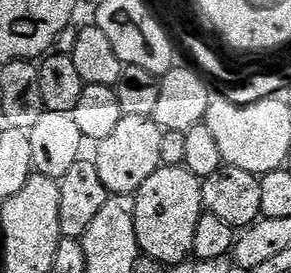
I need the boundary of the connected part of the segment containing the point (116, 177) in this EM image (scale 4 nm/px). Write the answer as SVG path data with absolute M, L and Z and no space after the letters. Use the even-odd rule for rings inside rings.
M123 116L108 138L97 141L98 153L93 153L92 159L109 192L115 196L133 196L144 182L148 182L148 178L152 178L152 174L156 174L158 168L163 167L160 158L162 134L162 128L153 118Z

